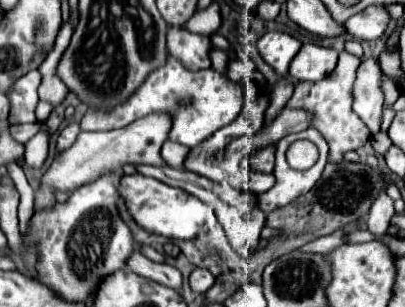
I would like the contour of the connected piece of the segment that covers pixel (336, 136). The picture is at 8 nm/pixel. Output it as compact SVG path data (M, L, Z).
M341 51L337 67L333 69L333 73L327 79L323 79L319 83L299 83L295 87L293 97L287 103L287 107L307 109L315 115L311 127L319 129L323 133L323 137L327 139L329 161L333 161L333 163L339 163L343 159L345 151L361 147L371 135L369 129L365 127L365 123L359 119L359 115L355 115L351 109L351 83L355 81L355 71L357 71L359 63L361 63L361 59L357 55Z

